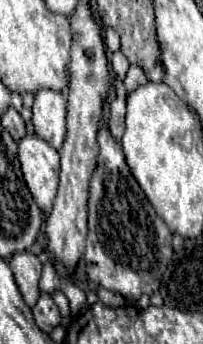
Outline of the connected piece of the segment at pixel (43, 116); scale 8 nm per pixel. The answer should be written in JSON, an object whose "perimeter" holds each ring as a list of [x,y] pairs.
{"perimeter":[[[40,90],[34,96],[32,122],[36,134],[60,150],[66,132],[66,96],[56,90]]]}

